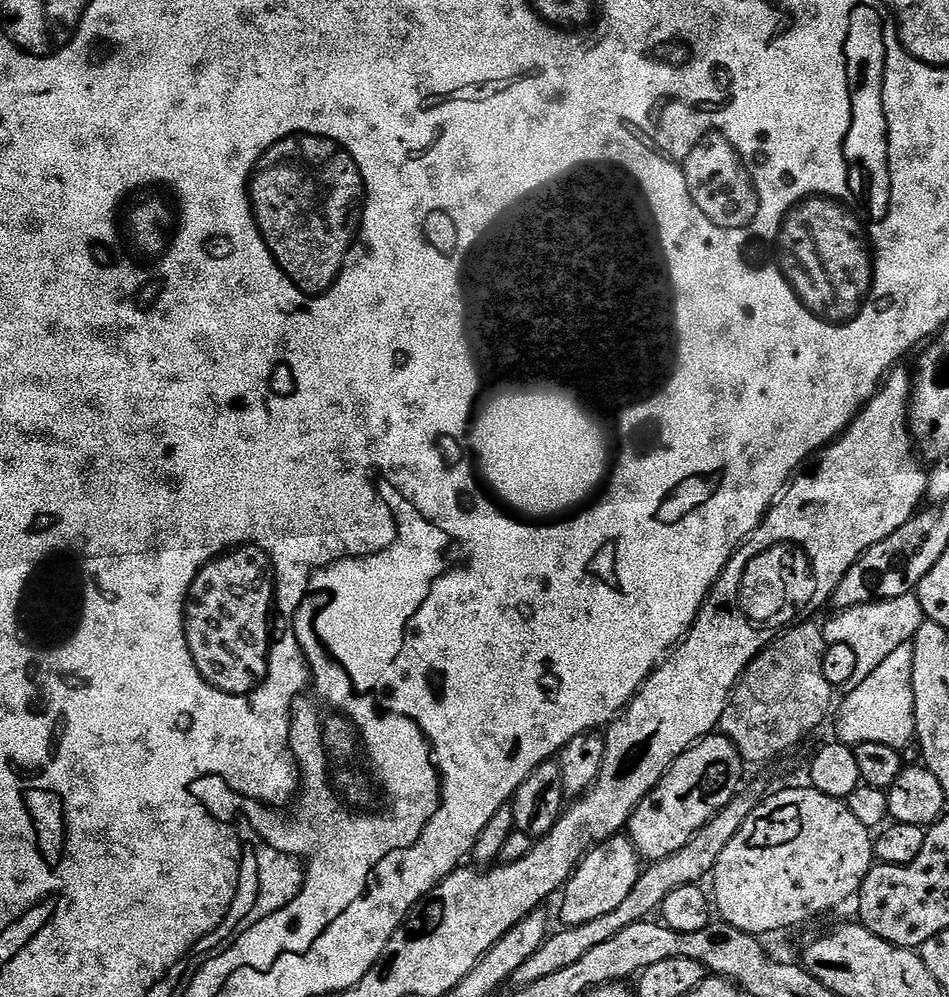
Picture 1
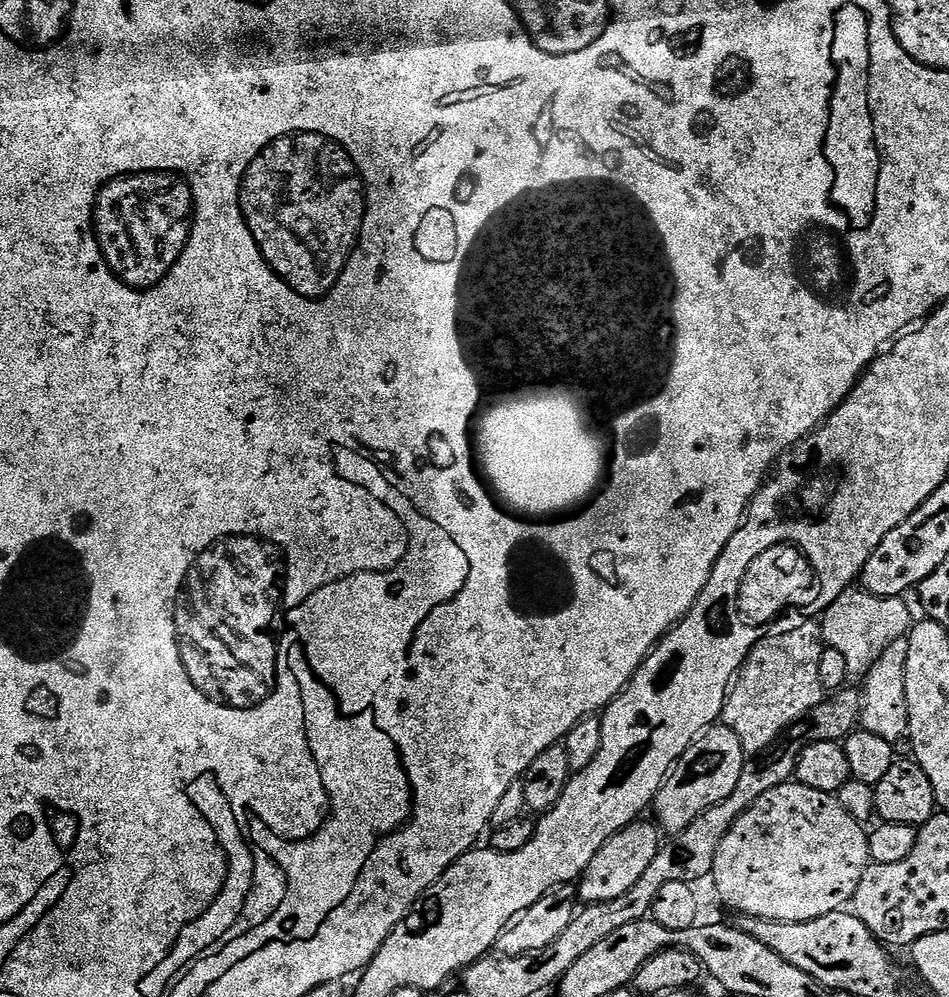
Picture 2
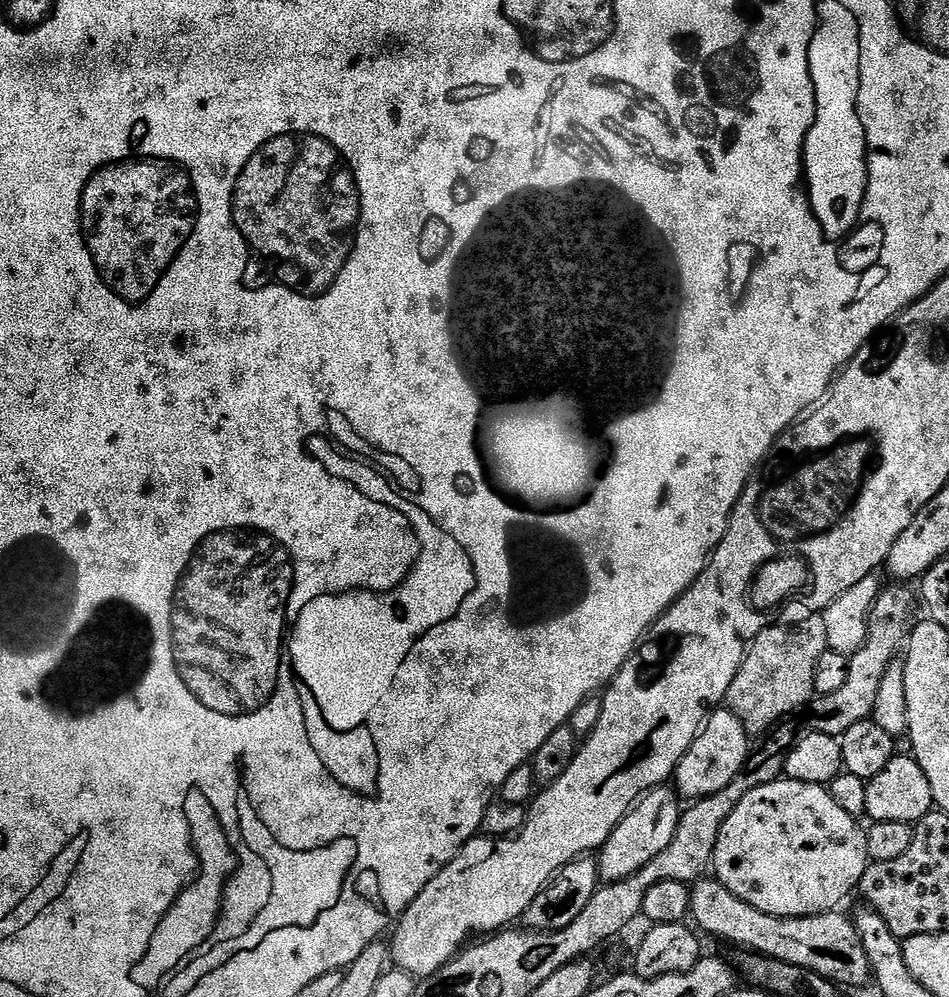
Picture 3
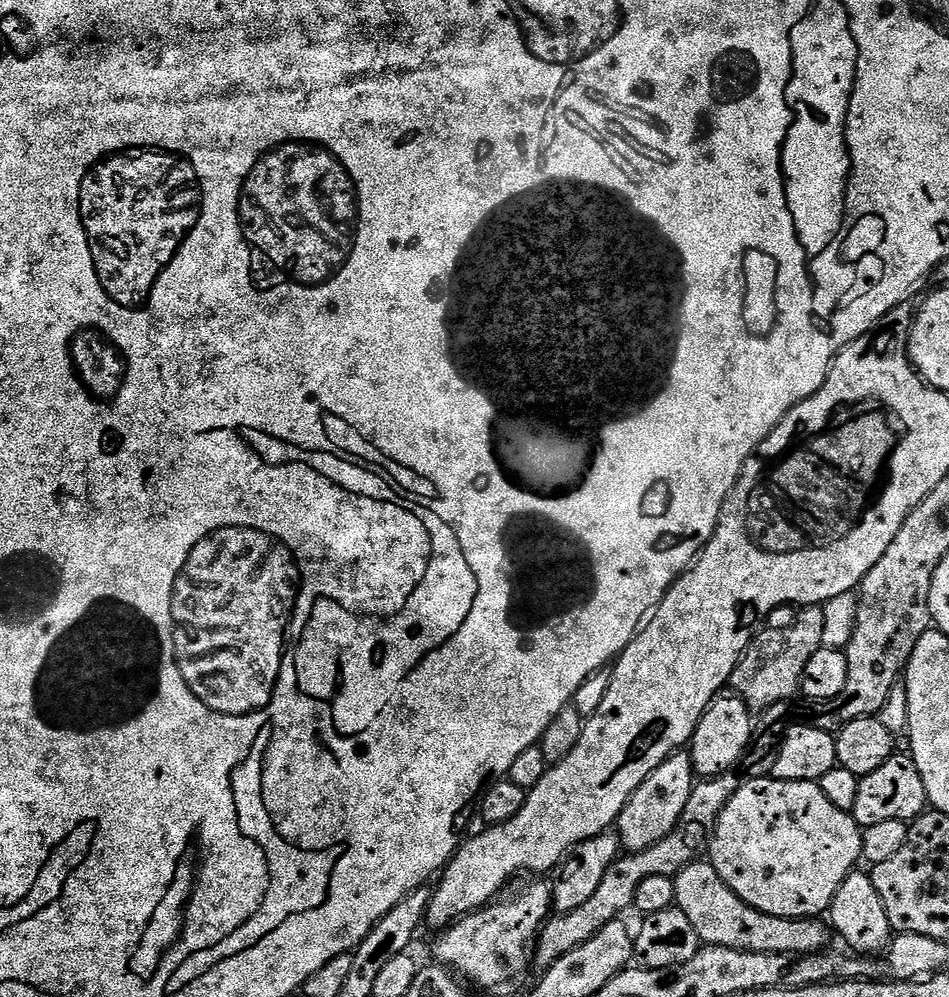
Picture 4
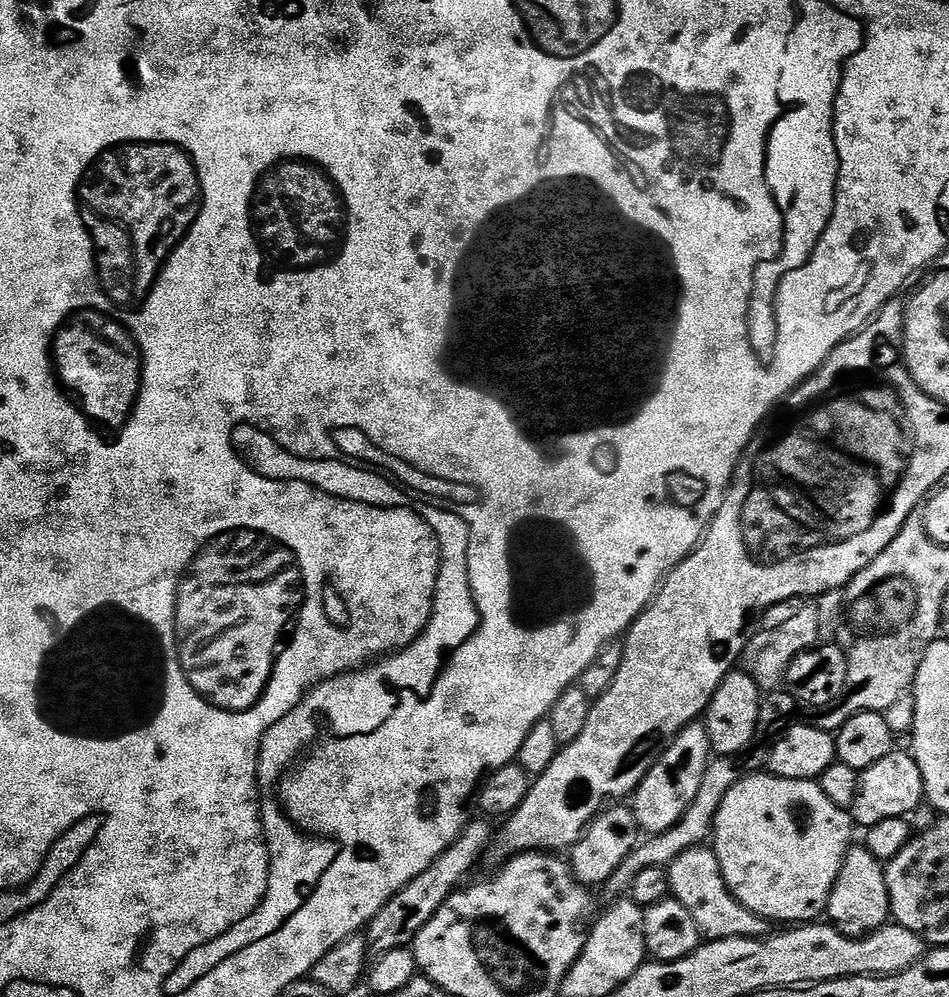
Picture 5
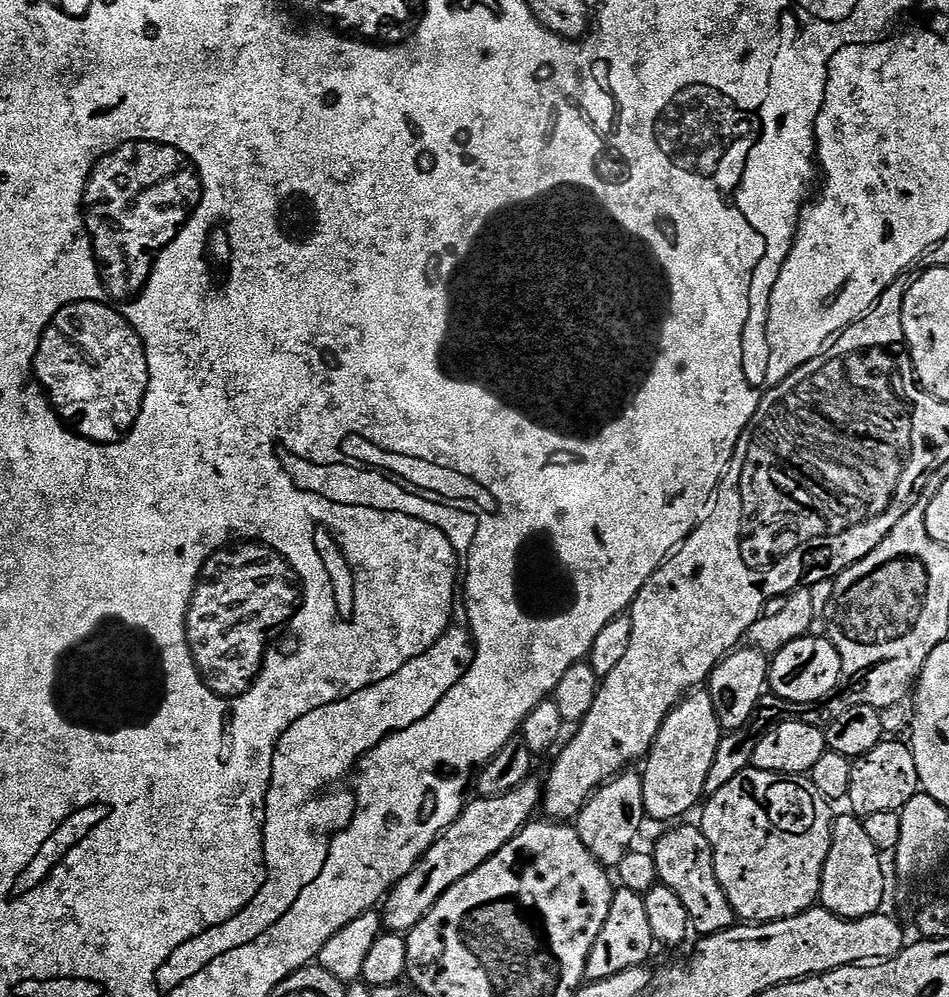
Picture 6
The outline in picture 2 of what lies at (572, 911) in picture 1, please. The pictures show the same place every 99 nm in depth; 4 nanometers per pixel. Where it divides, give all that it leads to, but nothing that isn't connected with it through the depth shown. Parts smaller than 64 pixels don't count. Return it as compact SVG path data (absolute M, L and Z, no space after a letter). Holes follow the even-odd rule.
M637 822L628 824L618 834L614 834L604 843L602 850L594 854L590 866L578 881L578 896L585 905L598 904L600 902L610 902L614 898L622 898L650 870L650 862L660 853L662 847L662 832L655 823Z

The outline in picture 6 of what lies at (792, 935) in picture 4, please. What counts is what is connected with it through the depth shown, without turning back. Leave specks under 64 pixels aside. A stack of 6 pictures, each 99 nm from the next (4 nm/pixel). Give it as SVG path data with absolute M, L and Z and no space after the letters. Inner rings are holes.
M683 824L669 827L672 829L657 842L656 848L654 847L660 875L659 883L674 890L674 894L678 894L682 906L686 906L691 931L695 935L697 932L697 937L713 936L733 927L738 917L718 882L718 874L714 870L712 847L710 842L706 842L706 834L699 826L692 825L691 828L690 825Z

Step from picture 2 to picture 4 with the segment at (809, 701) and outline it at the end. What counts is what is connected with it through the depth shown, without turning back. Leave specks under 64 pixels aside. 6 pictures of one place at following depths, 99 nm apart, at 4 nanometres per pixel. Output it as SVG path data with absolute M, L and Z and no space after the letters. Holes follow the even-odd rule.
M804 606L799 612L800 617L785 628L765 627L757 631L738 666L732 670L731 691L743 696L753 713L760 714L765 708L791 701L791 696L800 692L800 679L806 670L806 662L810 662L822 647L823 607Z

